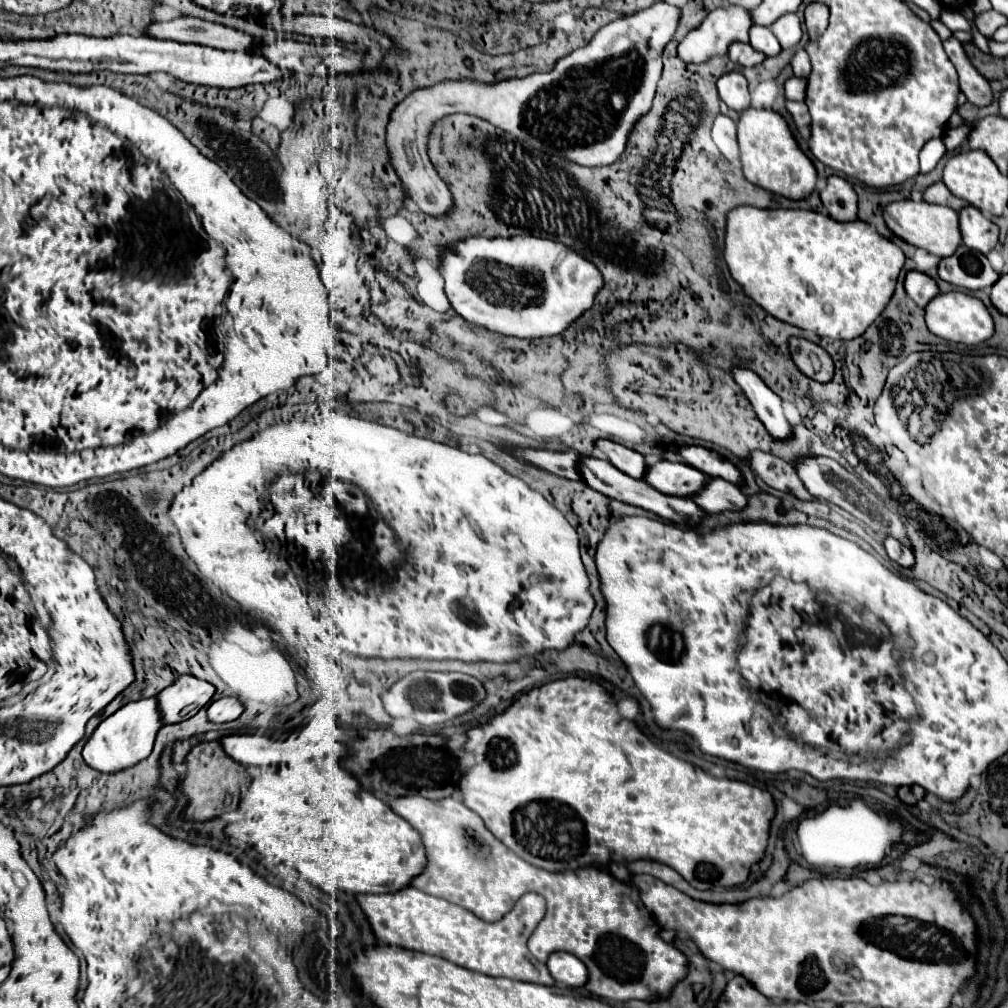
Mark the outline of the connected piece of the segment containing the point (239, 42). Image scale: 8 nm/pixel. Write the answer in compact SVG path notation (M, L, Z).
M177 17L167 23L149 23L145 27L145 35L179 43L197 43L225 51L251 51L255 43L251 35L195 17Z

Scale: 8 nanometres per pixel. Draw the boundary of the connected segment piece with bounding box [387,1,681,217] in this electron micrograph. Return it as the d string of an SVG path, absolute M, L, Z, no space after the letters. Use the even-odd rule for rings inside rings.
M659 1L651 5L649 9L643 9L639 13L615 19L601 27L595 37L581 49L575 49L573 53L561 57L551 71L545 73L533 73L523 79L505 79L497 83L483 83L475 79L467 81L443 81L441 85L431 85L413 91L403 103L397 105L397 109L391 115L389 127L387 127L387 145L391 153L393 167L397 169L403 185L409 189L409 197L421 207L423 213L437 217L447 215L453 209L453 193L449 191L447 183L437 175L429 155L427 155L427 137L429 129L433 129L433 123L439 121L445 115L451 113L467 113L475 115L479 119L489 121L491 125L511 133L513 137L525 141L525 143L543 143L543 153L555 153L561 157L567 157L579 165L597 167L597 165L611 165L617 161L627 145L627 133L631 133L631 127L635 127L635 121L651 109L657 81L661 77L661 53L665 45L671 41L677 23L681 17L681 9L677 5L671 5L667 1ZM615 99L623 99L625 107L615 109Z

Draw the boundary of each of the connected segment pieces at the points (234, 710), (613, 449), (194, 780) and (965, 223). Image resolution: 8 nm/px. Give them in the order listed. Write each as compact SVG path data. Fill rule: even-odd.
M221 697L213 701L207 709L207 717L213 723L227 723L235 721L243 713L243 703L237 697Z
M597 439L595 441L595 447L599 451L603 451L609 459L611 465L615 465L619 471L627 473L629 477L635 477L635 479L641 479L643 473L645 473L645 461L643 461L643 455L639 451L633 451L621 443L615 443L611 439Z
M217 741L197 743L187 753L185 765L187 765L187 771L185 771L185 777L179 781L179 789L189 799L189 807L183 811L183 819L207 821L207 819L219 817L229 809L227 805L239 793L241 785L247 781L247 771L229 755L225 755L225 751ZM201 753L205 753L205 763L201 763ZM227 795L229 795L229 803L227 803Z
M971 205L959 211L959 227L963 243L975 251L989 253L999 241L999 227Z

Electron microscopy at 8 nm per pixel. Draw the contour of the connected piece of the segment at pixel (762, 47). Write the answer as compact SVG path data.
M759 25L751 27L749 45L755 51L761 51L765 55L779 55L779 51L781 51L781 45L779 45L777 37L771 33L771 29L769 27L759 27Z

